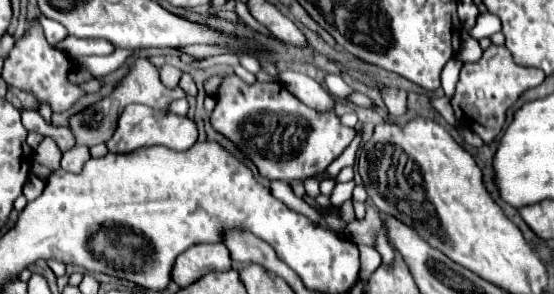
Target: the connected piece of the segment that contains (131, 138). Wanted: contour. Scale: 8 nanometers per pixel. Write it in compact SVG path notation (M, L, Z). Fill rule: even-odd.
M130 104L120 116L114 136L108 140L108 150L114 154L130 154L144 146L166 146L170 150L182 152L192 148L196 144L196 138L198 138L198 130L190 118L164 110L154 110L142 104Z

